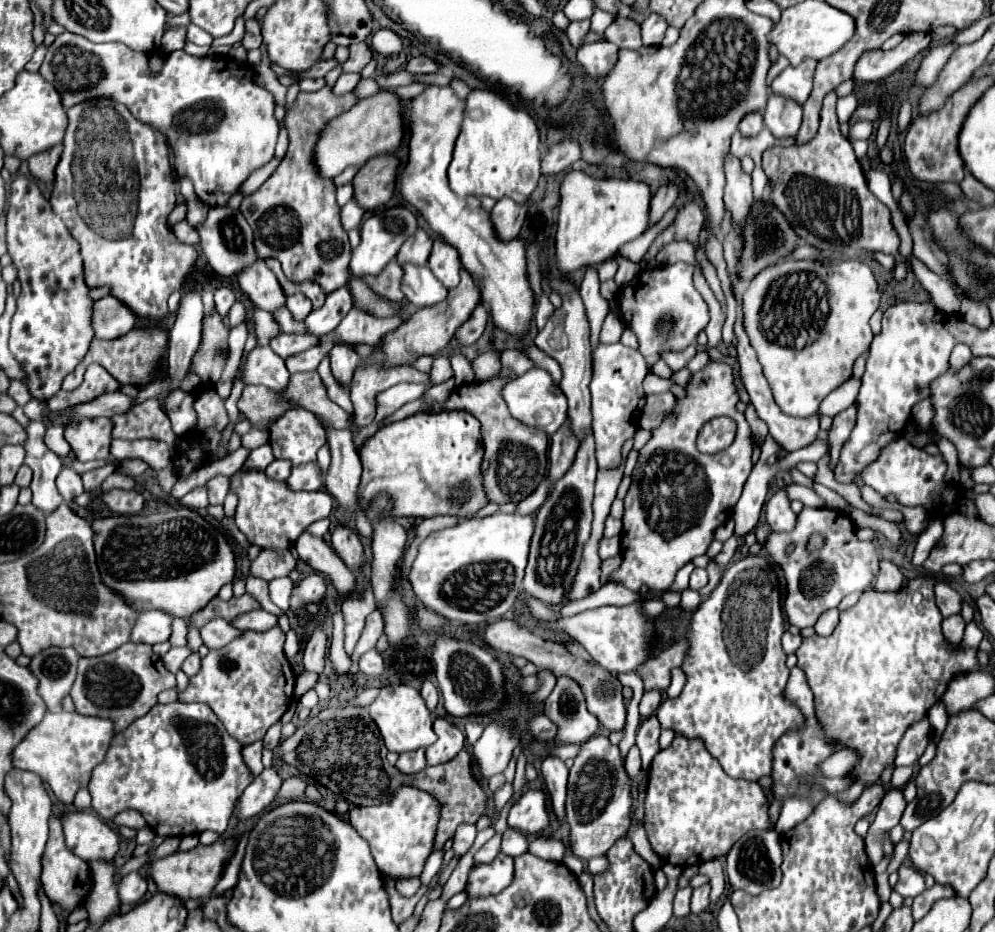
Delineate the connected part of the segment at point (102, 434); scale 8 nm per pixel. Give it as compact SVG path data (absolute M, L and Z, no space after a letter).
M82 418L66 426L64 438L72 446L76 460L88 462L110 456L110 418Z

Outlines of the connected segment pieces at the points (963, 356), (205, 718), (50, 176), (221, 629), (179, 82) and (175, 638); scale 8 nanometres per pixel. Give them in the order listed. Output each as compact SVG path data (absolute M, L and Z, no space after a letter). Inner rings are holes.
M958 344L950 356L950 370L956 374L958 370L962 370L966 364L970 364L972 360L972 354L970 354L970 348L966 344Z
M174 700L170 704L156 704L146 716L134 720L124 732L114 736L104 762L100 762L92 770L92 778L88 782L92 808L100 818L108 822L124 810L136 810L144 816L144 820L156 834L164 832L170 836L186 836L204 830L222 834L228 828L234 802L254 780L254 774L244 762L242 748L244 746L238 740L228 736L218 716L214 716L214 712L206 704L180 700ZM158 732L164 732L168 736L170 742L166 746L160 746L160 742L156 740Z
M54 146L46 152L40 152L40 154L34 154L30 160L28 160L28 168L32 172L34 178L42 180L42 182L52 182L54 180L54 168L60 160L60 152L62 152L62 146Z
M208 620L204 626L202 626L202 640L204 644L210 648L210 650L218 650L218 648L224 648L230 640L234 640L240 630L236 630L230 622L226 620Z
M62 32L56 36L54 44L48 48L46 58L40 66L40 74L48 82L56 82L56 90L62 98L62 106L70 108L74 104L86 100L100 100L112 98L130 112L162 132L174 154L174 168L178 176L188 176L194 184L194 192L206 206L224 206L230 196L234 196L240 184L256 172L258 168L266 166L274 158L276 138L278 138L278 122L274 118L274 96L260 88L248 70L236 64L230 58L194 58L184 50L176 50L164 56L164 64L160 74L150 72L150 52L134 52L126 44L110 42L110 44L94 44L82 36L74 36L70 32Z
M174 620L174 630L172 630L172 636L170 636L170 644L172 646L186 646L188 640L186 640L186 624L182 620Z

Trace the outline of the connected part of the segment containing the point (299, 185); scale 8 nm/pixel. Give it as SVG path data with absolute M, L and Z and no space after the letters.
M332 88L318 92L300 92L296 106L286 114L290 146L274 174L250 196L242 200L240 212L254 228L254 248L262 260L278 258L288 280L316 280L326 294L346 286L350 276L350 242L340 224L340 206L336 204L334 178L318 176L314 164L314 144L326 124L350 110L358 98L348 92L336 96Z

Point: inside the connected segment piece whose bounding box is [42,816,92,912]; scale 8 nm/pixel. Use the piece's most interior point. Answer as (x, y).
(66, 879)

